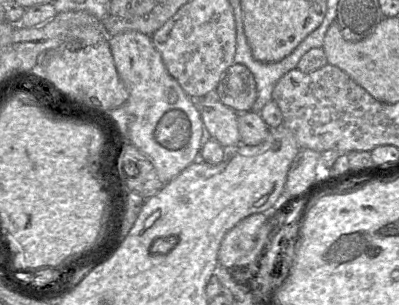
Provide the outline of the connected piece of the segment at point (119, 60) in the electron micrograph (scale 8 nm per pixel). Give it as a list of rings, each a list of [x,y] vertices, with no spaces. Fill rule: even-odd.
[[[125,31],[109,36],[109,45],[129,94],[123,105],[128,118],[128,141],[148,157],[159,180],[166,184],[199,158],[206,133],[197,102],[169,74],[151,36]]]

